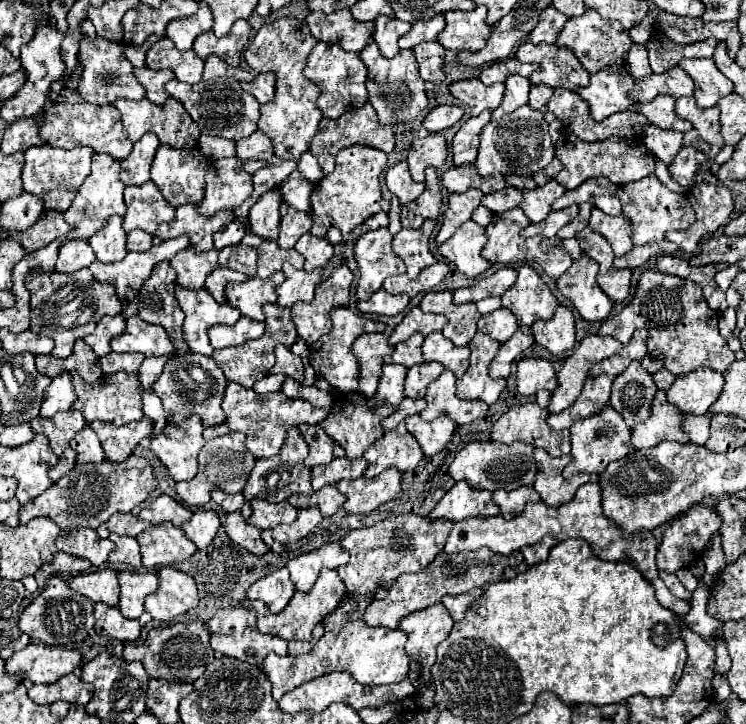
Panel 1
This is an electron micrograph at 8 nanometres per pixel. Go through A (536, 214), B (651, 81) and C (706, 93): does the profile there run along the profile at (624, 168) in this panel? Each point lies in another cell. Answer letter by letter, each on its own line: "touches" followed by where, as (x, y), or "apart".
A: touches (559, 183)
B: apart
C: apart

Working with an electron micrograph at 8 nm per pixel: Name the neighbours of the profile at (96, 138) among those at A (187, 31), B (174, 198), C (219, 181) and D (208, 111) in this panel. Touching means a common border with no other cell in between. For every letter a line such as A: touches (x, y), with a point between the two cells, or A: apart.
A: apart
B: apart
C: apart
D: apart

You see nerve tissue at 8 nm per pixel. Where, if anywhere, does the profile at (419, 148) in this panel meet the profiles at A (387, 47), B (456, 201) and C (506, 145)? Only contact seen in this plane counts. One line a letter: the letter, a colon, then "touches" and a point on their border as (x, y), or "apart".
A: apart
B: apart
C: apart

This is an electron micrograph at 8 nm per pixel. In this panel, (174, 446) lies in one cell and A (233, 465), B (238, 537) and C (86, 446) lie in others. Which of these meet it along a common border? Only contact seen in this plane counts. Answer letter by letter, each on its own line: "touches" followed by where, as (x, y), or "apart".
A: touches (197, 464)
B: apart
C: apart

